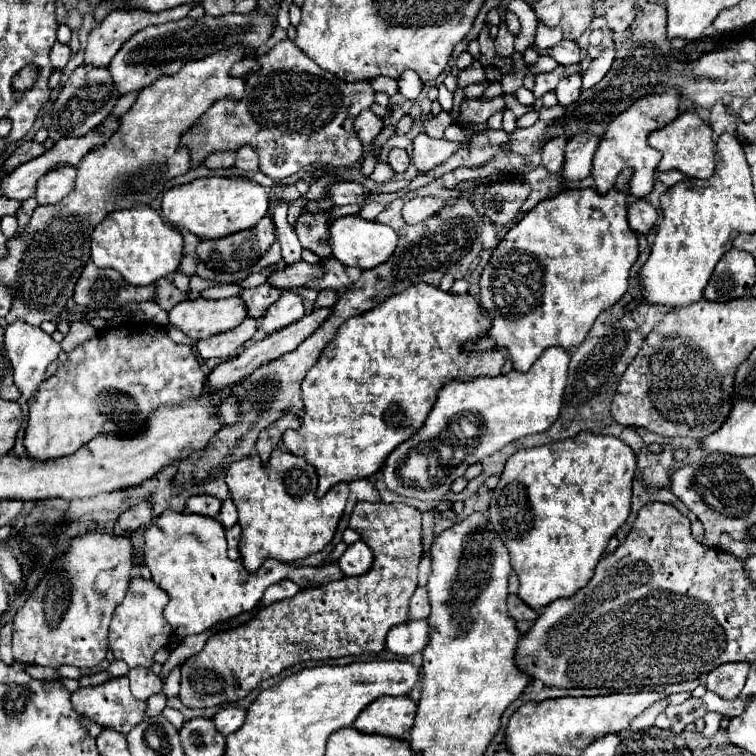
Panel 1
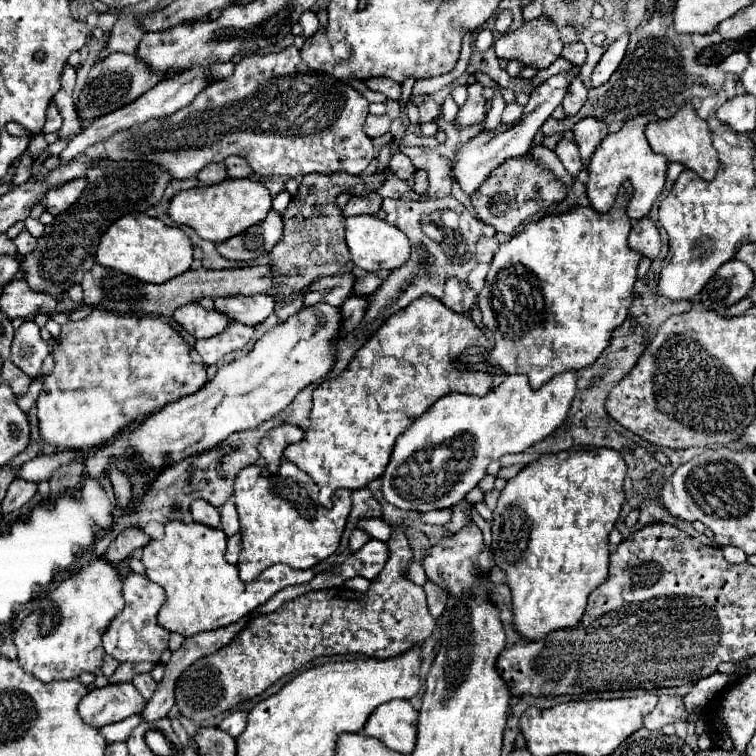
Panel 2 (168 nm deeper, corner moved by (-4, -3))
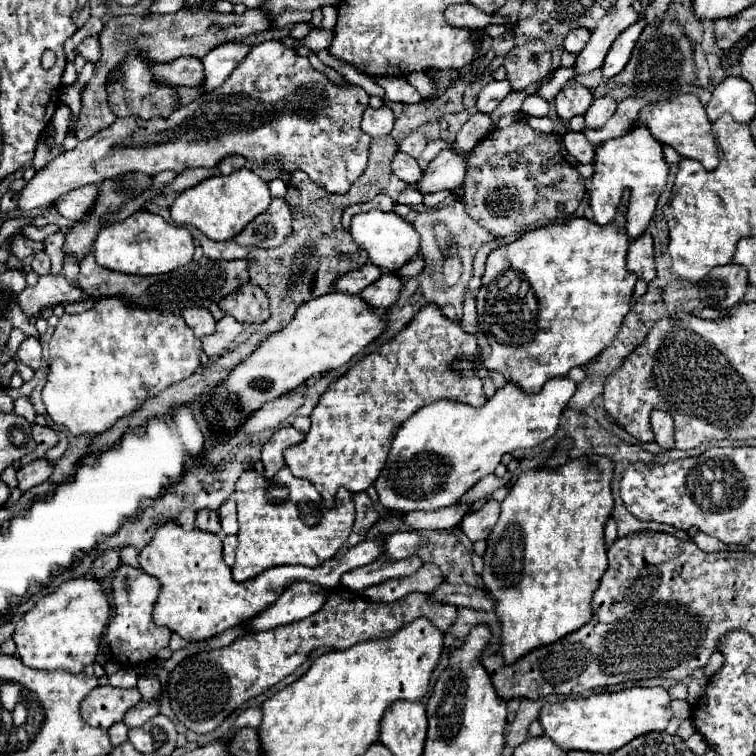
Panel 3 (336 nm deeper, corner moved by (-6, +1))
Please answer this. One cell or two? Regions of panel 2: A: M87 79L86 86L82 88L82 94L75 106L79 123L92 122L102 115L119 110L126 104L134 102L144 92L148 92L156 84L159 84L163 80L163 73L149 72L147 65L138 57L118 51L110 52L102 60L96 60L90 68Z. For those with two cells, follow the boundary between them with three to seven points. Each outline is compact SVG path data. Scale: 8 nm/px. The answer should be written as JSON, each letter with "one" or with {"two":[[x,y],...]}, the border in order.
{"A":"one"}

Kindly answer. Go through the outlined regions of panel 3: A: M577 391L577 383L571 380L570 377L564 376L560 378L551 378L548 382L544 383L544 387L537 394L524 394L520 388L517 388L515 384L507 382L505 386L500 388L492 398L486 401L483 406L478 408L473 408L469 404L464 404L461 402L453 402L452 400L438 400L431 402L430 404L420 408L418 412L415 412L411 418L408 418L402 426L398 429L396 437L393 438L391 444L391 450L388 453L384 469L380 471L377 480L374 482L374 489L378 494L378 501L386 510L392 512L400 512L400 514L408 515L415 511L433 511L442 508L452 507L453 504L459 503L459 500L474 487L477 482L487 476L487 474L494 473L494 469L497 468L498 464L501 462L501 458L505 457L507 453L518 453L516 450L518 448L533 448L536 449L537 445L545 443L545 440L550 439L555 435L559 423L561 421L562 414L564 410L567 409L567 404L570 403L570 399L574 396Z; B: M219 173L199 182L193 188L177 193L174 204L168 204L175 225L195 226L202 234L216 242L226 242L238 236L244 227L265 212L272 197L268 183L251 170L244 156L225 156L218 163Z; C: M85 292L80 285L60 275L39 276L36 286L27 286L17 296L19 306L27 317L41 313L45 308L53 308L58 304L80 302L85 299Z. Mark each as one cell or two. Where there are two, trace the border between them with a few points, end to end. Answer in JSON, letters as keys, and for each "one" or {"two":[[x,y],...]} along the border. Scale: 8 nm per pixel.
{"A":"one","B":{"two":[[248,166],[235,169],[225,175],[219,173]]},"C":"one"}

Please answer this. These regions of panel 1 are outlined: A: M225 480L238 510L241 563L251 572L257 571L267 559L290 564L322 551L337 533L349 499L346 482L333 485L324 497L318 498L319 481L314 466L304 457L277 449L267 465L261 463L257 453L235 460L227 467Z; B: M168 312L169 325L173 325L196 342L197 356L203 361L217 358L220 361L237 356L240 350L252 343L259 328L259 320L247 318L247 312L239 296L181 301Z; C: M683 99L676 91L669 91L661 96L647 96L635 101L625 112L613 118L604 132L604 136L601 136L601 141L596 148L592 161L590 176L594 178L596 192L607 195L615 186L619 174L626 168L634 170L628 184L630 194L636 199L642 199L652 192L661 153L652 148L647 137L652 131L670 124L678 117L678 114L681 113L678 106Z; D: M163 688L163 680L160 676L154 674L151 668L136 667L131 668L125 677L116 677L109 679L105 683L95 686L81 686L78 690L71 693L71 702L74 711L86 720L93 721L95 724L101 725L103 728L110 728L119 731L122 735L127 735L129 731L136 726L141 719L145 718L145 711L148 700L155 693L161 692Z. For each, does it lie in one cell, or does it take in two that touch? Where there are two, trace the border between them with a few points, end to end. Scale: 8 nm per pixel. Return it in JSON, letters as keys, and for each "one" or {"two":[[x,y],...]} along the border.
{"A":"one","B":{"two":[[246,318],[234,328],[217,332],[196,342]]},"C":"one","D":{"two":[[127,676],[130,692],[138,699],[144,701]]}}

